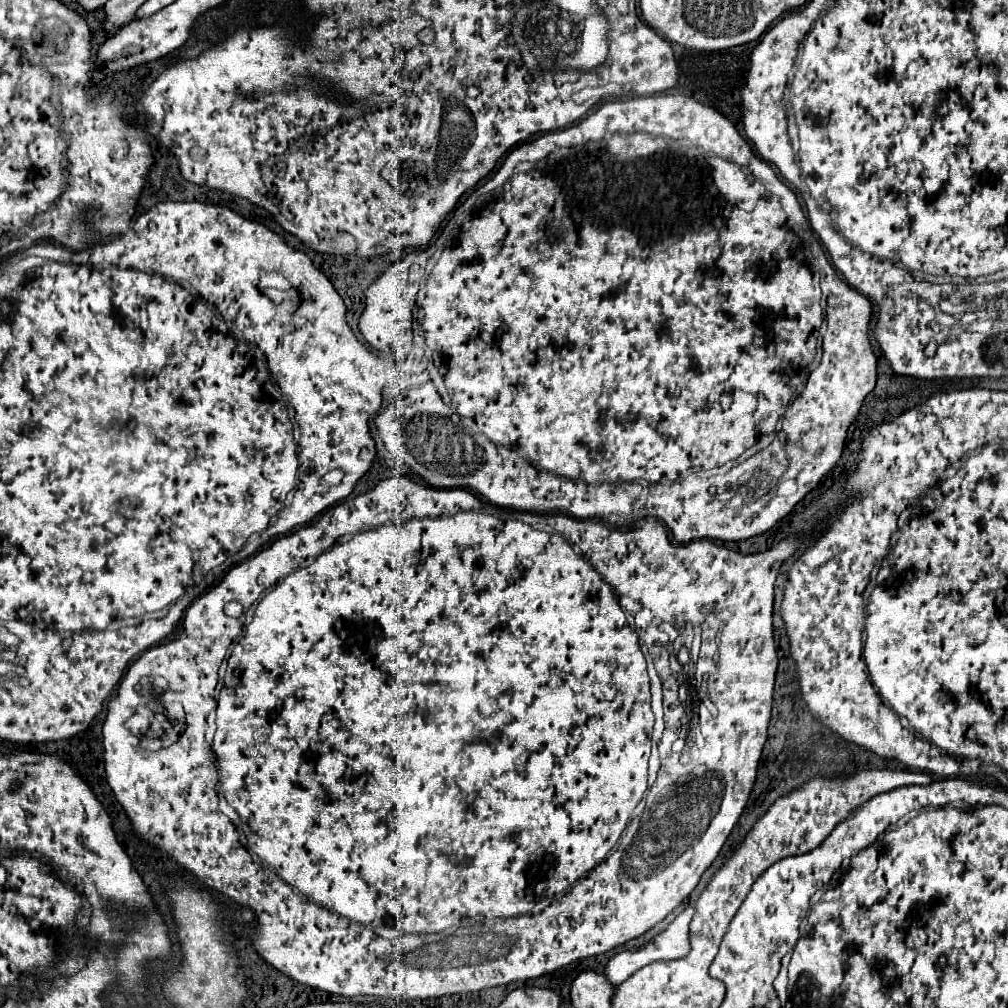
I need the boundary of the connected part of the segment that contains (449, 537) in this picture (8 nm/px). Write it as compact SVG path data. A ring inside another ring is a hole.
M405 476L392 477L382 480L375 489L357 495L355 499L345 499L343 503L329 507L315 523L301 527L299 531L289 533L287 537L277 539L275 543L271 543L269 547L261 549L259 553L255 553L253 557L249 557L247 561L235 565L219 585L215 585L213 589L209 589L205 595L201 595L197 601L193 601L185 615L183 615L183 623L181 629L177 631L177 635L161 645L155 645L151 649L147 649L127 671L127 675L123 677L119 689L117 689L117 697L109 701L109 713L107 719L103 723L103 745L105 745L105 771L107 771L107 781L117 797L117 801L123 805L123 809L127 811L133 829L137 831L137 835L141 835L145 841L157 845L159 849L163 849L173 861L177 861L181 867L185 867L191 875L195 875L207 889L213 889L221 895L225 895L227 899L231 899L233 903L247 907L255 913L255 937L253 937L253 947L257 949L257 953L275 969L279 969L281 973L289 975L291 979L315 987L315 989L323 989L327 993L335 993L335 995L345 995L345 997L353 997L353 995L375 995L375 997L387 997L387 999L399 999L399 1001L411 1001L411 999L435 999L441 995L453 995L453 993L473 993L473 991L481 991L487 987L497 987L497 985L507 985L511 981L527 981L527 979L537 979L541 975L553 973L559 967L565 967L573 961L579 959L587 959L593 955L601 955L605 951L611 951L617 945L623 945L629 939L639 937L641 933L645 933L647 929L655 927L659 921L663 921L699 883L703 871L715 861L715 857L719 855L719 851L723 849L729 833L733 831L733 827L737 825L749 793L753 789L755 777L757 777L757 769L759 769L759 759L761 759L761 751L763 745L767 741L767 727L769 727L769 719L771 719L771 705L773 705L773 683L775 683L775 671L777 671L777 649L775 649L775 641L773 641L773 583L777 577L777 571L781 567L781 563L785 559L789 559L795 551L799 541L807 541L809 533L805 533L801 539L791 537L781 541L779 545L775 545L773 549L765 551L765 553L757 553L757 555L741 555L739 551L727 549L723 545L715 545L711 541L693 541L689 545L681 545L681 549L677 549L675 545L671 545L667 541L667 531L665 527L657 521L657 519L641 519L637 525L629 527L629 529L613 529L601 521L595 519L575 519L571 515L564 513L547 513L543 515L535 515L535 513L523 513L523 519L529 519L523 523L519 519L503 519L497 515L489 515L489 513L477 513L477 509L481 509L483 503L477 495L469 493L463 488L455 489L431 489L431 487L423 487L419 483L413 483L413 480ZM275 586L271 593L267 593L253 615L253 621L247 625L245 635L241 637L241 641L237 643L237 647L233 649L229 661L227 661L227 671L225 671L225 679L223 679L223 688L220 692L217 688L220 686L219 665L225 659L231 643L239 637L239 629L243 627L243 619L241 615L255 601L257 597ZM717 601L717 611L711 617L701 617L701 607L705 607L707 603ZM681 613L681 618L684 619L687 628L693 629L694 626L701 626L701 653L699 653L699 663L701 659L711 659L715 657L715 675L709 679L707 683L707 699L713 703L713 709L709 709L709 703L700 703L700 730L701 735L705 737L705 745L699 751L699 763L705 771L703 777L697 777L695 783L685 783L687 779L679 779L679 755L673 755L672 744L678 739L681 732L682 723L679 719L679 727L675 727L675 679L671 679L670 667L670 652L665 649L665 645L670 642L669 637L659 629L661 623L673 622L673 615ZM663 691L667 691L667 711L663 707ZM639 804L644 805L643 810L637 810ZM237 828L247 835L249 847L253 849L253 853L267 866L263 866L260 862L253 859L249 855L247 848L239 843L239 831ZM657 849L669 849L669 857L657 855Z

